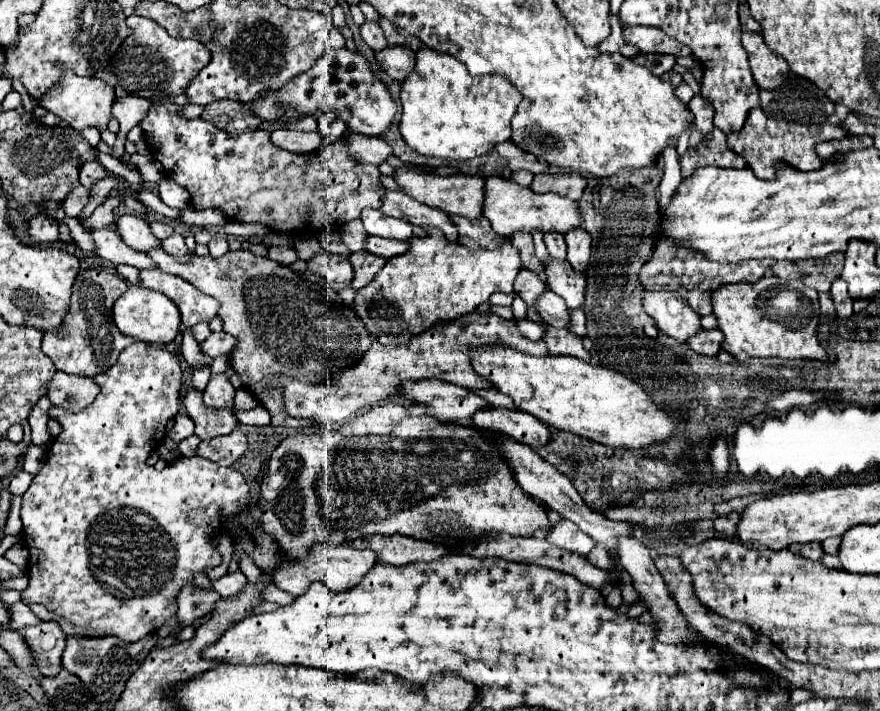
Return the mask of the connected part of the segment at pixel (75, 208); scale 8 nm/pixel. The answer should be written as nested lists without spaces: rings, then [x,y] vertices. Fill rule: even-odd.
[[[78,184],[72,192],[68,192],[68,196],[62,202],[64,212],[68,216],[74,216],[74,218],[82,214],[82,210],[84,210],[86,204],[88,204],[88,188],[82,186],[82,184]]]

